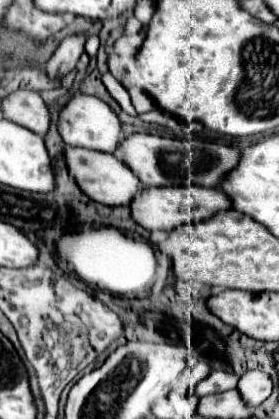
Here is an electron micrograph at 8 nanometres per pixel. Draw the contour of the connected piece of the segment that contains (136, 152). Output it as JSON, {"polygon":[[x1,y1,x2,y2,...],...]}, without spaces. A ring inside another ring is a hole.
{"polygon":[[132,133,118,143,120,159,142,181,144,187,166,185,200,185,218,187,222,177,238,165,240,151,210,141,184,141,176,137,160,137,150,133]]}

